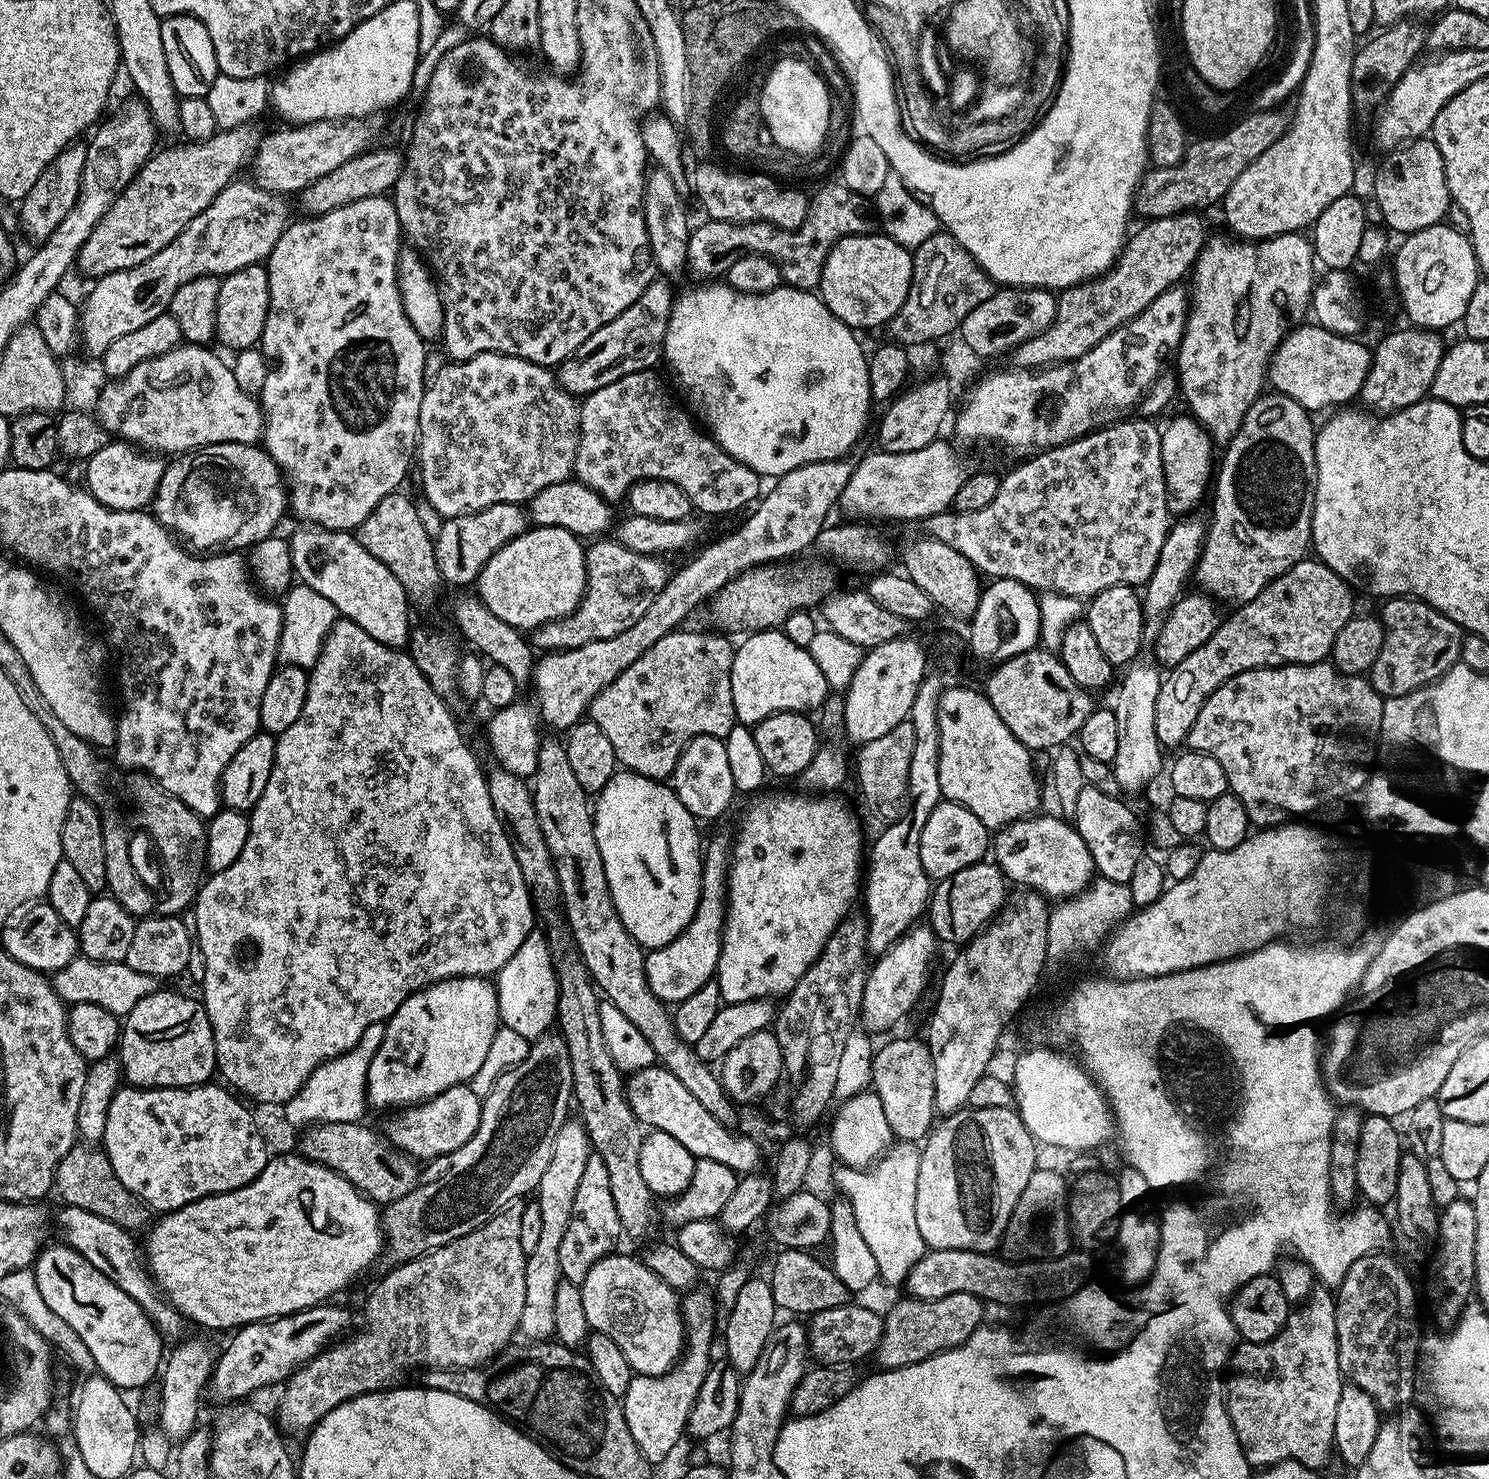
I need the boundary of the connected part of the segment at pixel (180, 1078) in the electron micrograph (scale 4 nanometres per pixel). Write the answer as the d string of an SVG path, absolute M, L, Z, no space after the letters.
M163 990L154 991L146 998L142 998L142 1002L138 1002L138 1006L134 1006L134 1010L130 1010L130 1014L123 1017L120 1030L120 1043L118 1045L118 1059L123 1079L129 1085L137 1088L193 1088L196 1084L209 1083L216 1072L216 1043L214 1042L214 1034L210 1026L210 1018L206 1014L203 1003L197 997L195 1000L194 997L183 996L180 992L163 992Z

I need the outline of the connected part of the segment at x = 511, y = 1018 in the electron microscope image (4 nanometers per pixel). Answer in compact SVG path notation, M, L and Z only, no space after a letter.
M533 927L513 957L499 969L496 985L497 1017L503 1027L515 1030L531 1042L555 1025L559 988L549 944L541 927Z

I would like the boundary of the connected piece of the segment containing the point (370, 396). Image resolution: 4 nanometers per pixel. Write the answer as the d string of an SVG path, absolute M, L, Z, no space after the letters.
M387 195L375 196L374 198L362 198L358 202L350 202L346 206L338 206L338 210L330 210L321 216L308 216L307 218L300 219L304 220L293 219L291 223L289 223L283 234L278 238L274 250L270 253L266 261L268 281L270 282L270 306L268 307L266 326L264 327L264 333L260 339L259 347L262 349L264 357L267 358L270 367L266 374L266 386L262 386L262 390L258 397L260 407L264 409L262 447L265 452L270 454L270 458L274 458L274 462L280 467L280 471L284 473L290 508L291 511L296 511L296 516L300 519L300 522L308 526L329 528L332 532L352 532L353 530L359 529L360 523L372 513L374 506L378 506L378 502L382 502L382 498L386 498L391 492L397 491L397 489L401 487L400 483L408 476L408 467L410 467L411 464L413 467L414 457L416 456L416 446L420 435L418 418L420 417L420 407L422 406L422 398L424 397L424 389L426 387L426 376L424 380L424 347L426 347L426 341L424 337L418 334L418 330L414 330L414 326L410 324L410 318L406 316L406 310L402 306L400 287L398 286L398 270L396 269L398 266L398 258L402 251L402 233L400 231L400 223L398 222L398 210Z

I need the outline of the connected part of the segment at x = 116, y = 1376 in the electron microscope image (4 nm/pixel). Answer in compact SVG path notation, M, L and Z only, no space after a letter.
M63 1242L50 1244L34 1261L43 1301L86 1342L97 1373L116 1388L139 1390L145 1384L153 1383L161 1371L166 1347L152 1319L144 1313L142 1306L138 1306L138 1302L134 1302L134 1298L130 1298L130 1294L126 1294L126 1290L118 1290L118 1286L114 1286L106 1274L94 1270L82 1254Z

